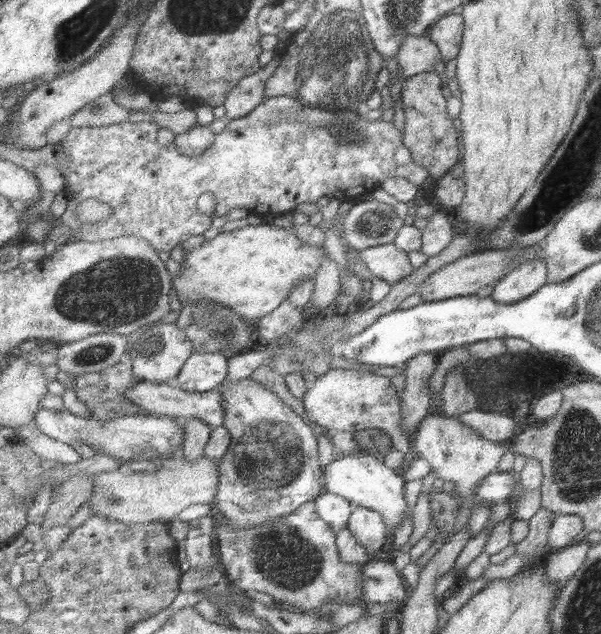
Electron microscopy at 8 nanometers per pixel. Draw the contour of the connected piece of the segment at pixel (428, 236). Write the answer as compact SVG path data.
M438 205L437 210L434 211L430 218L429 225L422 229L423 248L421 251L428 258L443 252L454 239L453 232L456 232L453 230L451 220L449 220L449 209Z

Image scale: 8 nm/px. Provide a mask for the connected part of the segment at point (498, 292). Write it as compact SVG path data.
M533 259L499 280L491 295L501 303L516 303L535 294L548 282L546 259Z

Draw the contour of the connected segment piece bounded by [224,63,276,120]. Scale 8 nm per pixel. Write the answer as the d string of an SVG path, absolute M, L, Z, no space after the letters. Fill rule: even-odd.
M274 63L251 76L246 76L231 90L224 105L232 120L247 117L267 98L267 80L275 74L275 67Z

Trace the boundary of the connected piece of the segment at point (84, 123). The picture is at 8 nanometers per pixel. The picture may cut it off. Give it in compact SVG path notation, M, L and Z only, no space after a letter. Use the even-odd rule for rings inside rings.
M107 93L99 96L91 104L85 104L79 112L68 120L72 127L105 127L113 124L122 124L129 121L135 110L123 108L113 101L113 94Z

